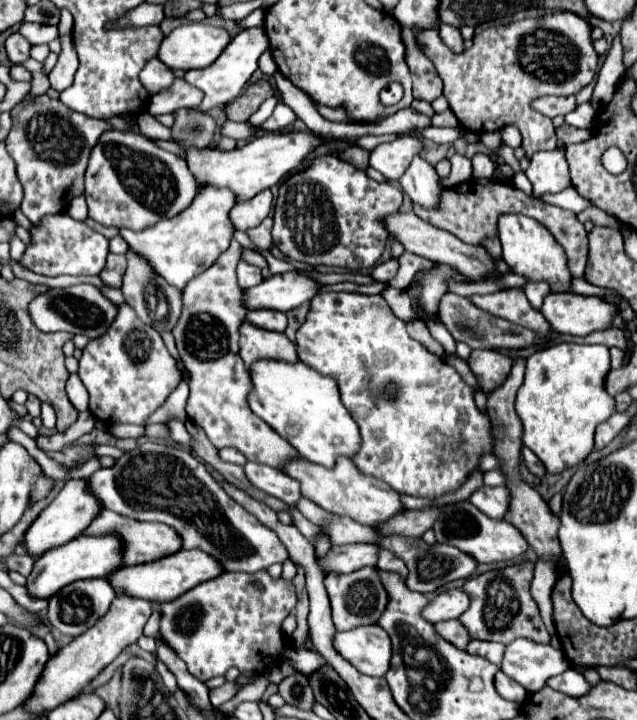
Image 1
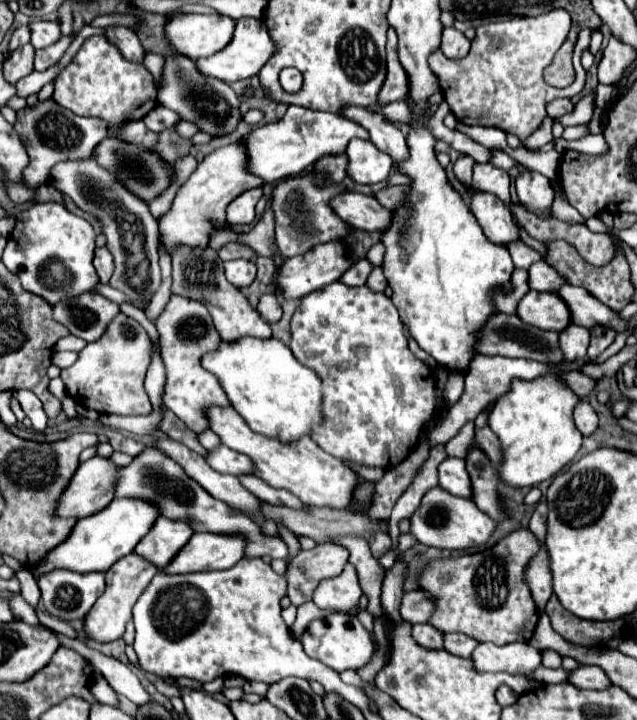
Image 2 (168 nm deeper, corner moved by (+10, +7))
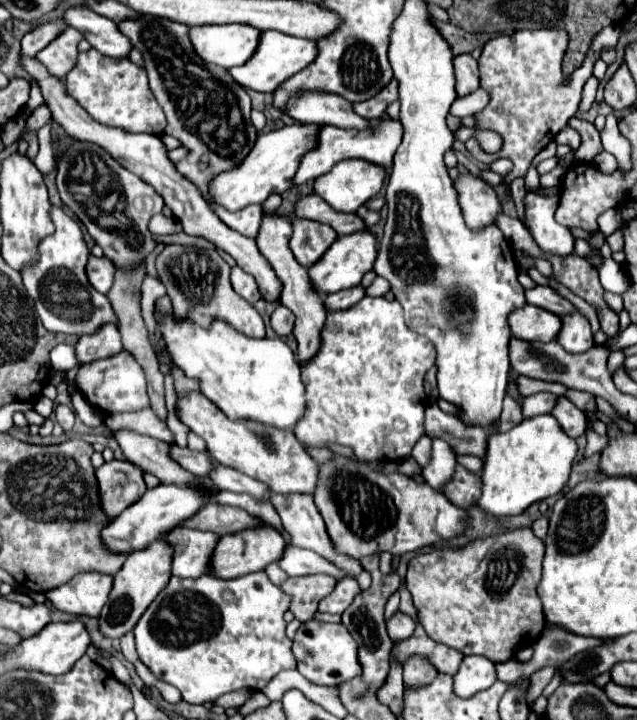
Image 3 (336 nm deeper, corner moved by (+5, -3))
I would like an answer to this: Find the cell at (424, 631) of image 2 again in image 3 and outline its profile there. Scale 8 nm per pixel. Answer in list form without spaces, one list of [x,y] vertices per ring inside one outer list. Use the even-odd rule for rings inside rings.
[[[414,655],[404,663],[406,687],[426,687],[436,679],[436,675],[438,675],[438,671],[420,655]]]

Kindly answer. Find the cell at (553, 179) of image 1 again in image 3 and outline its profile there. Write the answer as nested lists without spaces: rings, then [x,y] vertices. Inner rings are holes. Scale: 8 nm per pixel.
[[[526,193],[526,221],[530,233],[544,255],[568,257],[574,253],[574,237],[568,227],[562,227],[554,219],[554,211],[558,207],[558,197]]]

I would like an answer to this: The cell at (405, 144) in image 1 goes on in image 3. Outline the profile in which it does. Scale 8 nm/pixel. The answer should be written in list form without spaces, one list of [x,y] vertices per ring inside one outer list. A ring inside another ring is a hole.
[[[346,159],[342,163],[338,163],[336,167],[332,167],[332,171],[328,171],[326,175],[322,175],[314,181],[314,193],[320,195],[332,209],[336,209],[340,213],[356,213],[356,209],[364,201],[372,199],[380,191],[382,183],[384,183],[384,175],[386,175],[384,167],[376,167],[362,159]]]

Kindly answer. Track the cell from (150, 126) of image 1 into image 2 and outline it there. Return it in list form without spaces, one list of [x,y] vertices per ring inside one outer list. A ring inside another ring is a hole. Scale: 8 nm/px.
[[[289,105],[281,121],[253,129],[249,135],[241,139],[241,143],[247,151],[247,171],[263,179],[265,183],[275,183],[285,177],[301,175],[309,165],[313,165],[323,155],[343,153],[353,137],[369,139],[369,133],[361,125],[337,113],[325,113],[301,105]]]

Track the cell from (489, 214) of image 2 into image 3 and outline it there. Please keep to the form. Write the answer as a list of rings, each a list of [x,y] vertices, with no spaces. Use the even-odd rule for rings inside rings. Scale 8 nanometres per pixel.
[[[460,173],[456,181],[452,181],[458,193],[458,205],[462,207],[464,221],[472,229],[480,229],[492,225],[500,209],[500,199],[494,189],[476,175]]]

